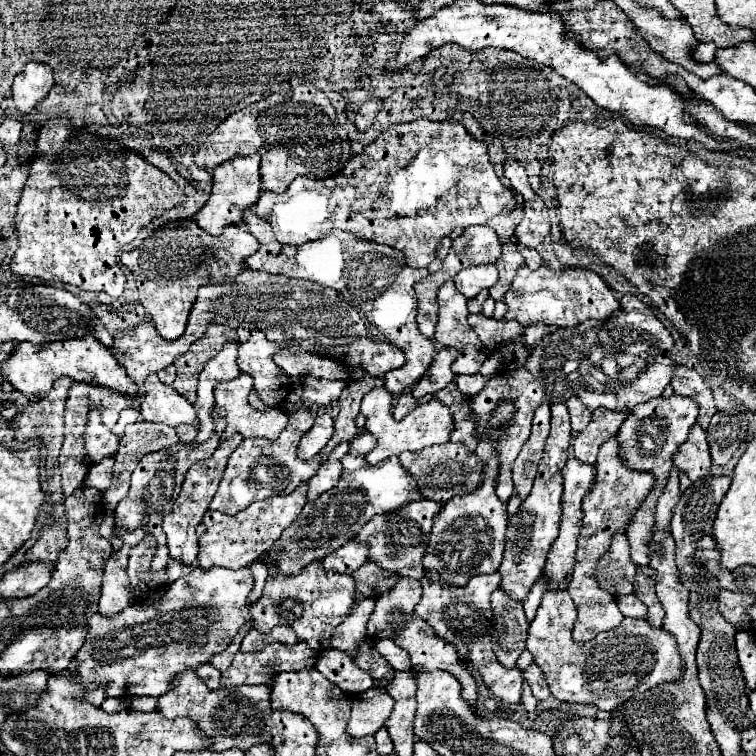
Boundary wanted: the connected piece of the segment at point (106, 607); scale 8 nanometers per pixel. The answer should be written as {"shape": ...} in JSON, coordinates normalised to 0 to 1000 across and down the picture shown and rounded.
{"shape":[[[171,720],[149,733],[139,746],[139,759],[131,786],[131,812],[149,815],[171,802],[171,762],[168,762],[168,733]]]}

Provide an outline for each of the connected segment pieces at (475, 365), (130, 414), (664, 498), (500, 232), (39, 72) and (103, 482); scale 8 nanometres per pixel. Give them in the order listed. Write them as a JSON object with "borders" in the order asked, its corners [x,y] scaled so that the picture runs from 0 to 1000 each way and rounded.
{"borders":[[[[594,370],[589,378],[583,378],[581,392],[578,392],[578,402],[581,402],[581,418],[578,418],[581,423],[578,423],[578,434],[575,434],[575,450],[589,455],[589,458],[599,458],[607,463],[607,471],[597,481],[597,489],[602,495],[628,495],[639,484],[639,479],[644,474],[644,463],[636,455],[634,444],[626,439],[626,434],[618,429],[618,418],[620,418],[618,397],[615,397],[615,392],[610,392],[602,384],[599,370]]],[[[168,540],[165,545],[160,545],[160,550],[157,550],[155,561],[149,563],[149,574],[160,577],[160,574],[163,574],[163,566],[165,566],[168,561],[181,558],[181,556],[184,556],[184,550],[187,550],[187,545],[184,545],[184,542],[179,542],[179,540]]],[[[890,619],[888,630],[885,630],[885,640],[880,643],[880,651],[874,653],[874,659],[869,664],[869,685],[866,685],[866,698],[869,701],[882,701],[885,698],[885,688],[890,683],[890,672],[896,669],[898,659],[901,659],[898,624],[896,624],[896,619]]],[[[684,265],[684,275],[673,283],[657,283],[652,286],[652,291],[647,291],[647,299],[657,307],[660,320],[668,323],[671,317],[681,317],[681,299],[689,294],[689,267]]],[[[36,82],[17,106],[17,140],[28,151],[38,151],[65,124],[70,111],[70,90],[65,85]]],[[[136,608],[128,616],[120,616],[118,627],[112,630],[111,643],[128,646],[131,651],[139,651],[147,643],[147,630],[149,630],[149,608]]]]}

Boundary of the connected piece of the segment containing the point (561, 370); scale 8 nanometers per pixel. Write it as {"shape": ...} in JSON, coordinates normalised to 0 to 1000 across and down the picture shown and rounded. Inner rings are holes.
{"shape":[[[827,389],[819,399],[821,410],[811,413],[811,418],[803,423],[774,423],[758,434],[739,434],[718,444],[713,458],[705,458],[694,487],[673,495],[660,492],[631,524],[623,526],[623,540],[631,548],[631,574],[642,569],[642,561],[647,558],[660,526],[681,529],[684,545],[679,556],[665,563],[663,571],[652,571],[660,582],[657,595],[663,630],[657,640],[657,656],[663,664],[673,664],[681,651],[676,616],[702,574],[702,556],[710,537],[750,532],[753,524],[766,524],[782,545],[798,537],[816,545],[829,542],[829,548],[835,548],[843,534],[874,524],[885,508],[893,487],[893,476],[888,474],[893,450],[888,439],[843,392]],[[769,471],[774,471],[779,484],[769,484]]]}

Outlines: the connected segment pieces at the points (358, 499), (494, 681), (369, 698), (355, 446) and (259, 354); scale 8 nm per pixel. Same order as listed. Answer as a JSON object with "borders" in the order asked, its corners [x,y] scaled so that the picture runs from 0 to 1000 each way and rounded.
{"borders":[[[[454,606],[454,630],[443,646],[425,653],[417,664],[403,667],[390,690],[372,706],[366,720],[374,725],[372,735],[372,757],[388,759],[403,751],[409,743],[430,738],[433,733],[451,725],[459,714],[467,714],[472,704],[488,690],[496,680],[520,677],[546,661],[554,661],[557,651],[552,651],[552,635],[530,619],[525,606],[507,608],[496,616],[475,616],[467,606]]],[[[663,757],[655,759],[636,759],[626,762],[618,775],[602,778],[589,770],[581,770],[575,759],[565,759],[557,767],[560,788],[557,796],[549,802],[549,812],[562,817],[562,823],[575,833],[575,839],[604,857],[604,865],[612,876],[623,878],[639,897],[642,907],[649,913],[668,931],[681,931],[689,926],[689,886],[684,881],[668,884],[649,860],[649,786],[663,772]]],[[[488,910],[467,923],[467,939],[459,958],[459,968],[470,976],[496,971],[515,950],[522,926],[499,910]]],[[[480,571],[478,577],[472,577],[462,593],[462,601],[467,603],[483,603],[488,595],[493,595],[496,590],[496,579],[488,571]]],[[[332,437],[332,447],[316,455],[313,481],[319,492],[337,500],[337,519],[351,537],[369,537],[377,532],[385,505],[358,471],[372,460],[366,452],[356,452],[345,437]]]]}

